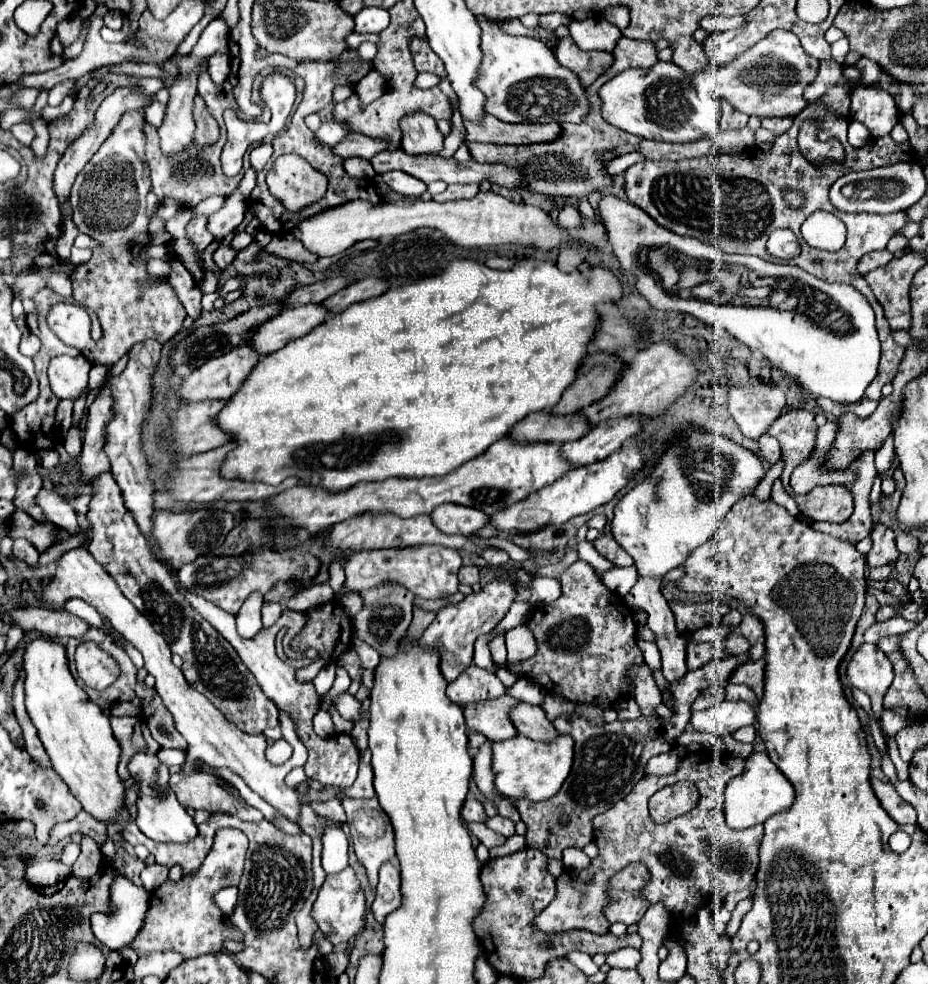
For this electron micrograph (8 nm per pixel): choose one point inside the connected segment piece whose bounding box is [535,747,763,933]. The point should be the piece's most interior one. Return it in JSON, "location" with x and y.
{"location":[699,849]}

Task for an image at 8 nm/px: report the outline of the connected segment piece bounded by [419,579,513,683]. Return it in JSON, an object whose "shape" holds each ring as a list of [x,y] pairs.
{"shape":[[[511,579],[503,581],[491,581],[485,585],[479,593],[471,593],[457,605],[447,605],[439,609],[439,615],[435,621],[427,627],[427,631],[421,635],[419,645],[425,649],[435,649],[439,653],[439,669],[447,683],[455,681],[471,663],[473,663],[473,643],[479,635],[489,633],[507,613],[507,609],[513,603],[513,583]]]}

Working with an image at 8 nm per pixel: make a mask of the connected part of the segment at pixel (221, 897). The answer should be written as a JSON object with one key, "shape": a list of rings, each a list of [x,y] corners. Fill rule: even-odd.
{"shape":[[[227,887],[227,889],[221,889],[213,895],[213,901],[215,905],[225,913],[229,915],[233,909],[235,909],[235,903],[237,903],[237,887]]]}

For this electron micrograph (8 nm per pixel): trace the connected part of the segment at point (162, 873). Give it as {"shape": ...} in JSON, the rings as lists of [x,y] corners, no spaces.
{"shape":[[[155,863],[155,865],[149,865],[149,867],[143,869],[141,881],[143,881],[143,885],[145,885],[149,891],[153,891],[153,889],[159,887],[163,881],[167,881],[167,875],[169,875],[169,869]]]}

